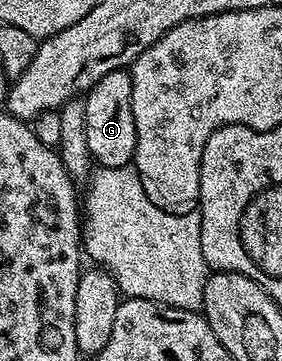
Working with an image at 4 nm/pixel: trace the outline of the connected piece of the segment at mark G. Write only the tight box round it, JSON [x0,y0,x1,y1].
[84,69,135,168]

